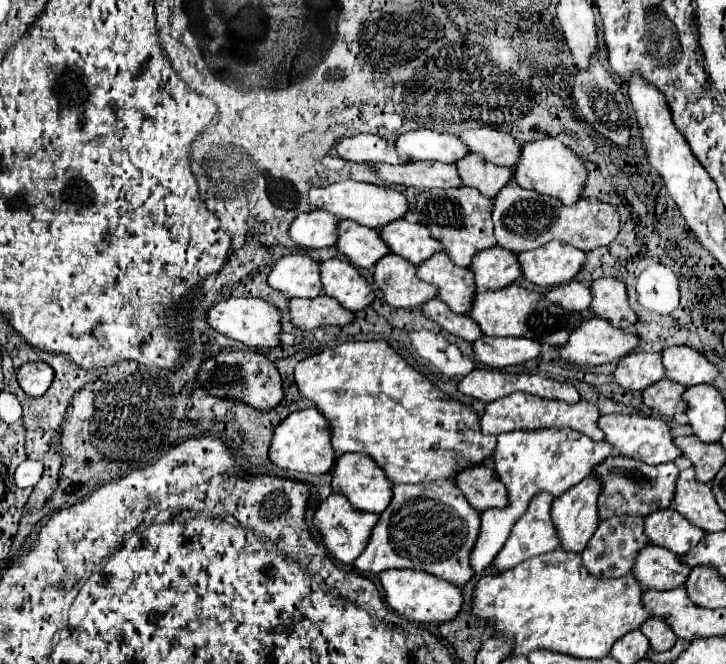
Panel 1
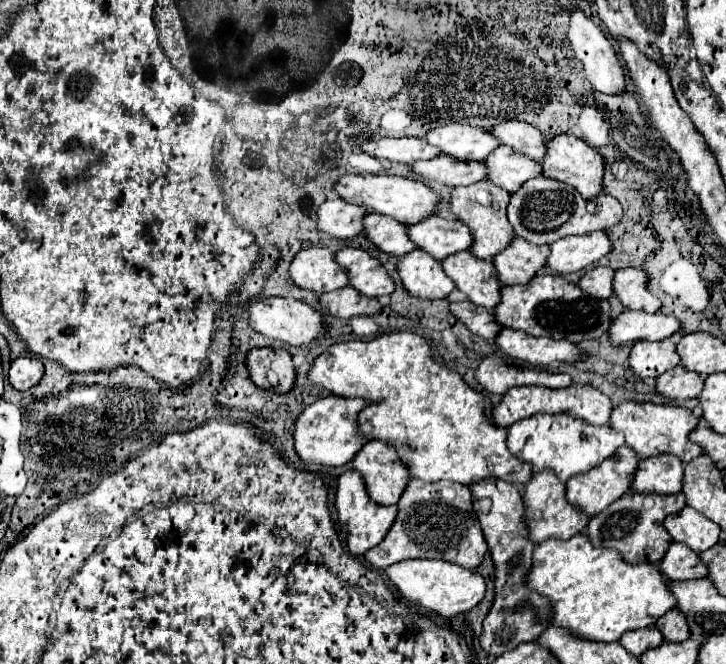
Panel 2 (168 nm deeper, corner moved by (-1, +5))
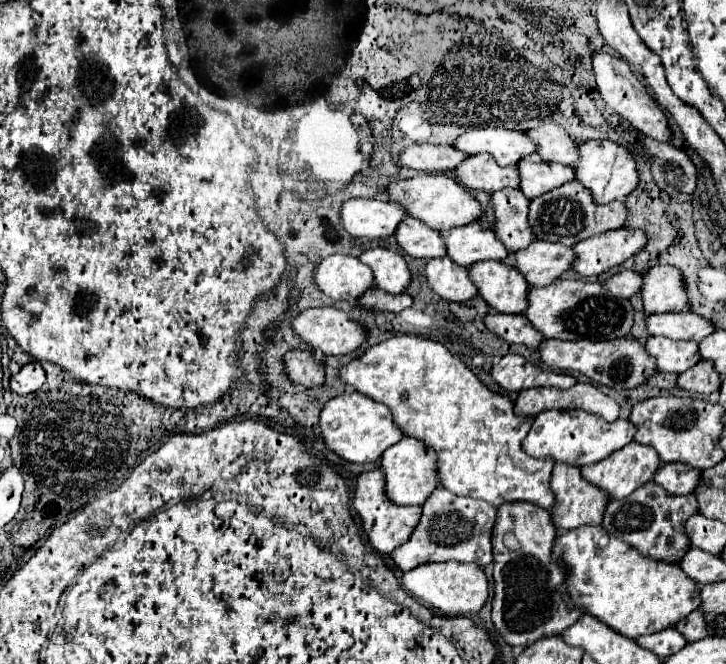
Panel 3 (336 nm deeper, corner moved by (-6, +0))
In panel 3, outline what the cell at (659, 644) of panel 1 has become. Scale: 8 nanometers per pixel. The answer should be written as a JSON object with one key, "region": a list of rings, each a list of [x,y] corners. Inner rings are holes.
{"region":[[[700,609],[692,611],[686,619],[682,619],[680,623],[676,623],[676,629],[688,639],[688,641],[698,641],[698,639],[704,639],[708,635],[706,631],[706,621],[704,621],[704,615]]]}

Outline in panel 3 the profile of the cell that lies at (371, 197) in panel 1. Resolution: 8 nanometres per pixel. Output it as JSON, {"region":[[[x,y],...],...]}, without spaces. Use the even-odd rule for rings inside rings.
{"region":[[[418,175],[406,181],[396,181],[386,191],[390,201],[400,203],[408,215],[418,217],[436,231],[450,231],[454,227],[474,223],[474,219],[480,219],[484,213],[480,201],[450,175]]]}

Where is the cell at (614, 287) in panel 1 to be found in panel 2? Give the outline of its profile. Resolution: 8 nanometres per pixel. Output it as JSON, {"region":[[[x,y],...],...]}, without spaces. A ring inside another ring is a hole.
{"region":[[[621,268],[613,276],[613,292],[627,310],[657,312],[661,302],[647,290],[647,274],[641,268]]]}

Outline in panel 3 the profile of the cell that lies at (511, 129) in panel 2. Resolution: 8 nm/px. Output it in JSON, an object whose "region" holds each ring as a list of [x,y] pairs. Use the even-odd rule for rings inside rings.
{"region":[[[546,123],[540,129],[528,131],[528,135],[540,145],[540,155],[546,161],[574,165],[578,161],[578,145],[570,133],[554,123]]]}

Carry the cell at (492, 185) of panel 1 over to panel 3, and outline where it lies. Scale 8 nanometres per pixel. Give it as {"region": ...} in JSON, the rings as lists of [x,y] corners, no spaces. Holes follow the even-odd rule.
{"region":[[[538,153],[524,157],[518,163],[520,169],[520,189],[526,197],[534,199],[552,191],[554,187],[562,187],[568,181],[574,181],[574,167],[562,163],[546,163]]]}

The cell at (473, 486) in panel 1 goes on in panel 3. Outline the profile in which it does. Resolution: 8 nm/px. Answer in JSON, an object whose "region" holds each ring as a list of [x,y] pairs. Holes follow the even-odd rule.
{"region":[[[504,503],[498,509],[498,521],[494,527],[494,597],[492,597],[492,621],[498,633],[512,647],[532,645],[542,637],[562,633],[572,627],[582,611],[570,603],[566,595],[566,571],[552,561],[552,547],[558,529],[554,527],[550,513],[534,503]],[[506,533],[514,533],[520,541],[520,551],[510,551],[504,545]]]}

